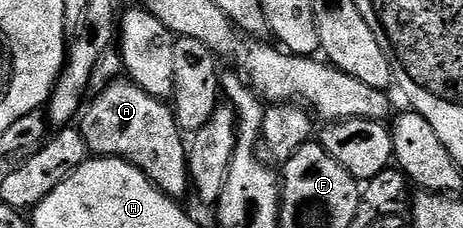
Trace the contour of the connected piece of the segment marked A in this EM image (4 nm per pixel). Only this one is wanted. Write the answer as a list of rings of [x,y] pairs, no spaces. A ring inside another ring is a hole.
[[[121,80],[112,82],[98,94],[95,92],[94,102],[92,97],[81,110],[80,128],[84,143],[94,157],[121,157],[129,165],[136,166],[167,197],[182,199],[191,188],[190,165],[186,153],[178,153],[178,144],[184,141],[184,134],[176,123],[173,108],[148,95],[148,91],[133,81]]]

